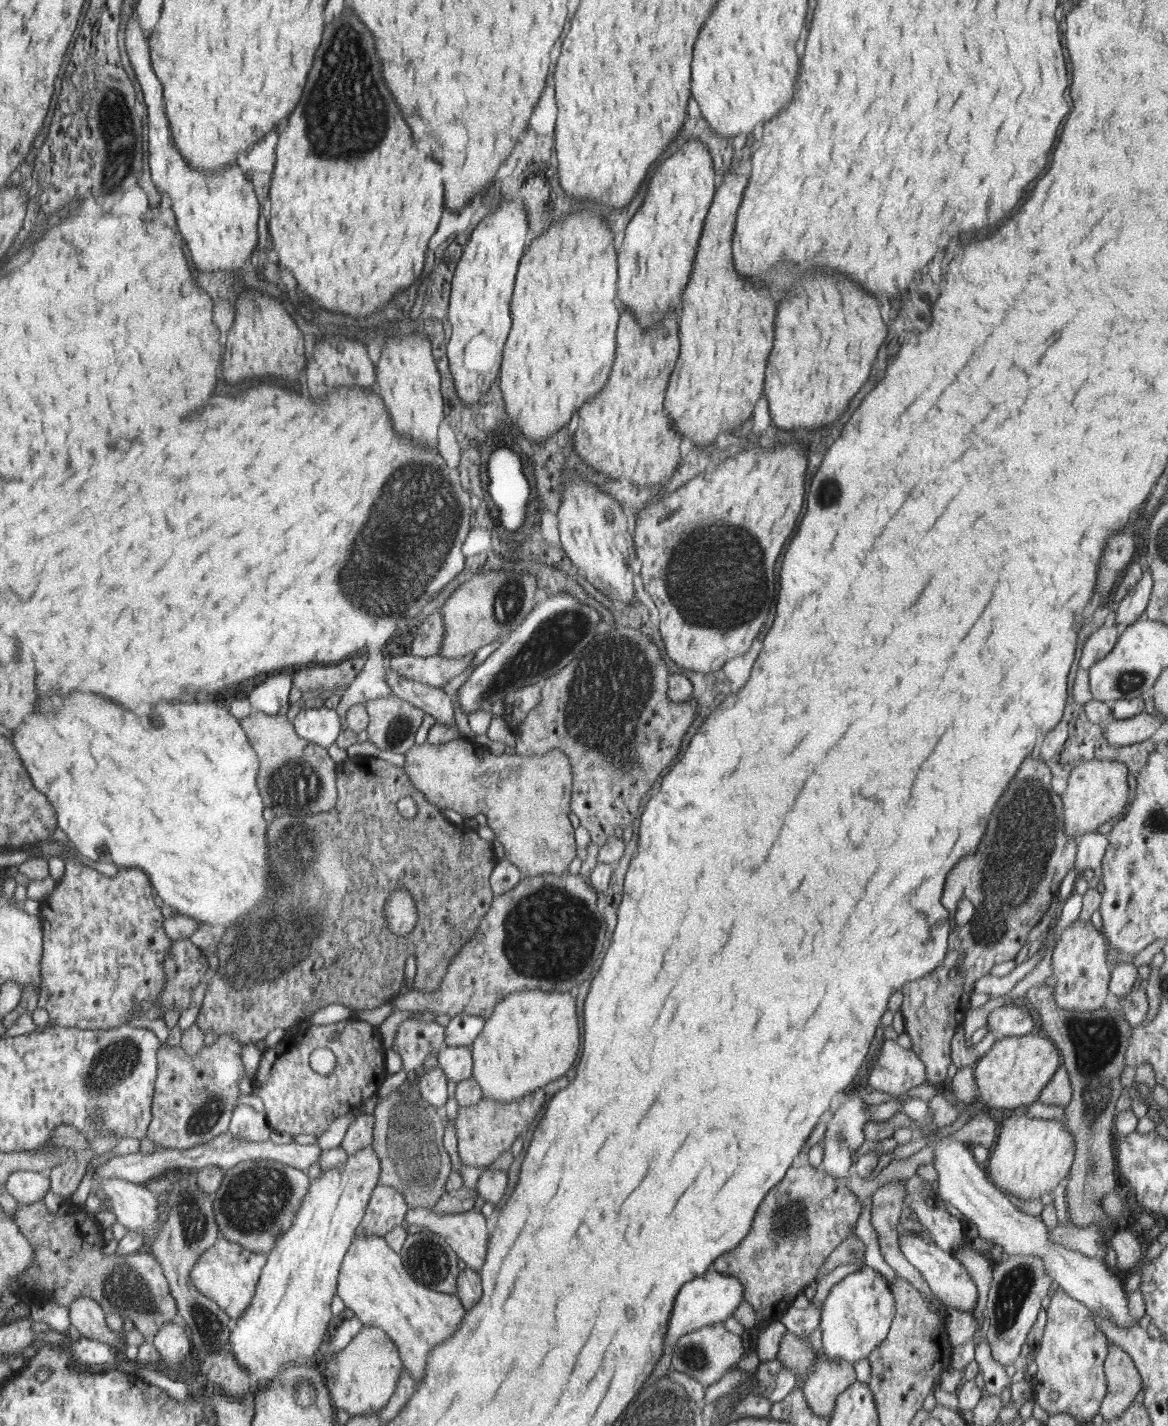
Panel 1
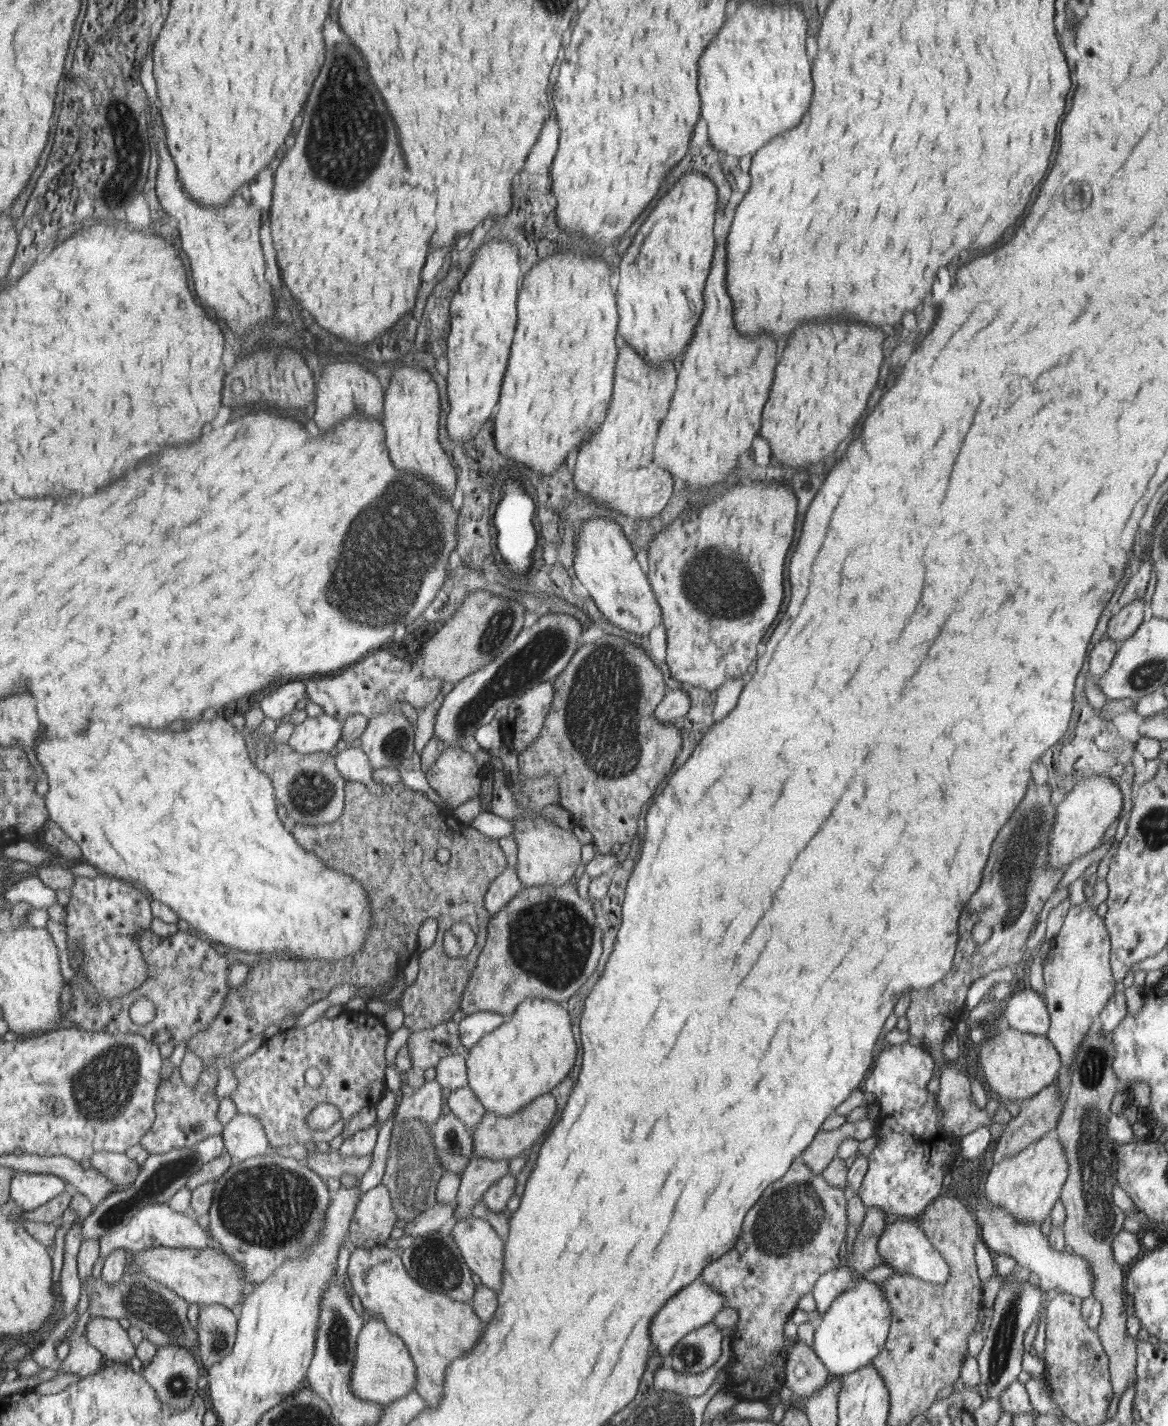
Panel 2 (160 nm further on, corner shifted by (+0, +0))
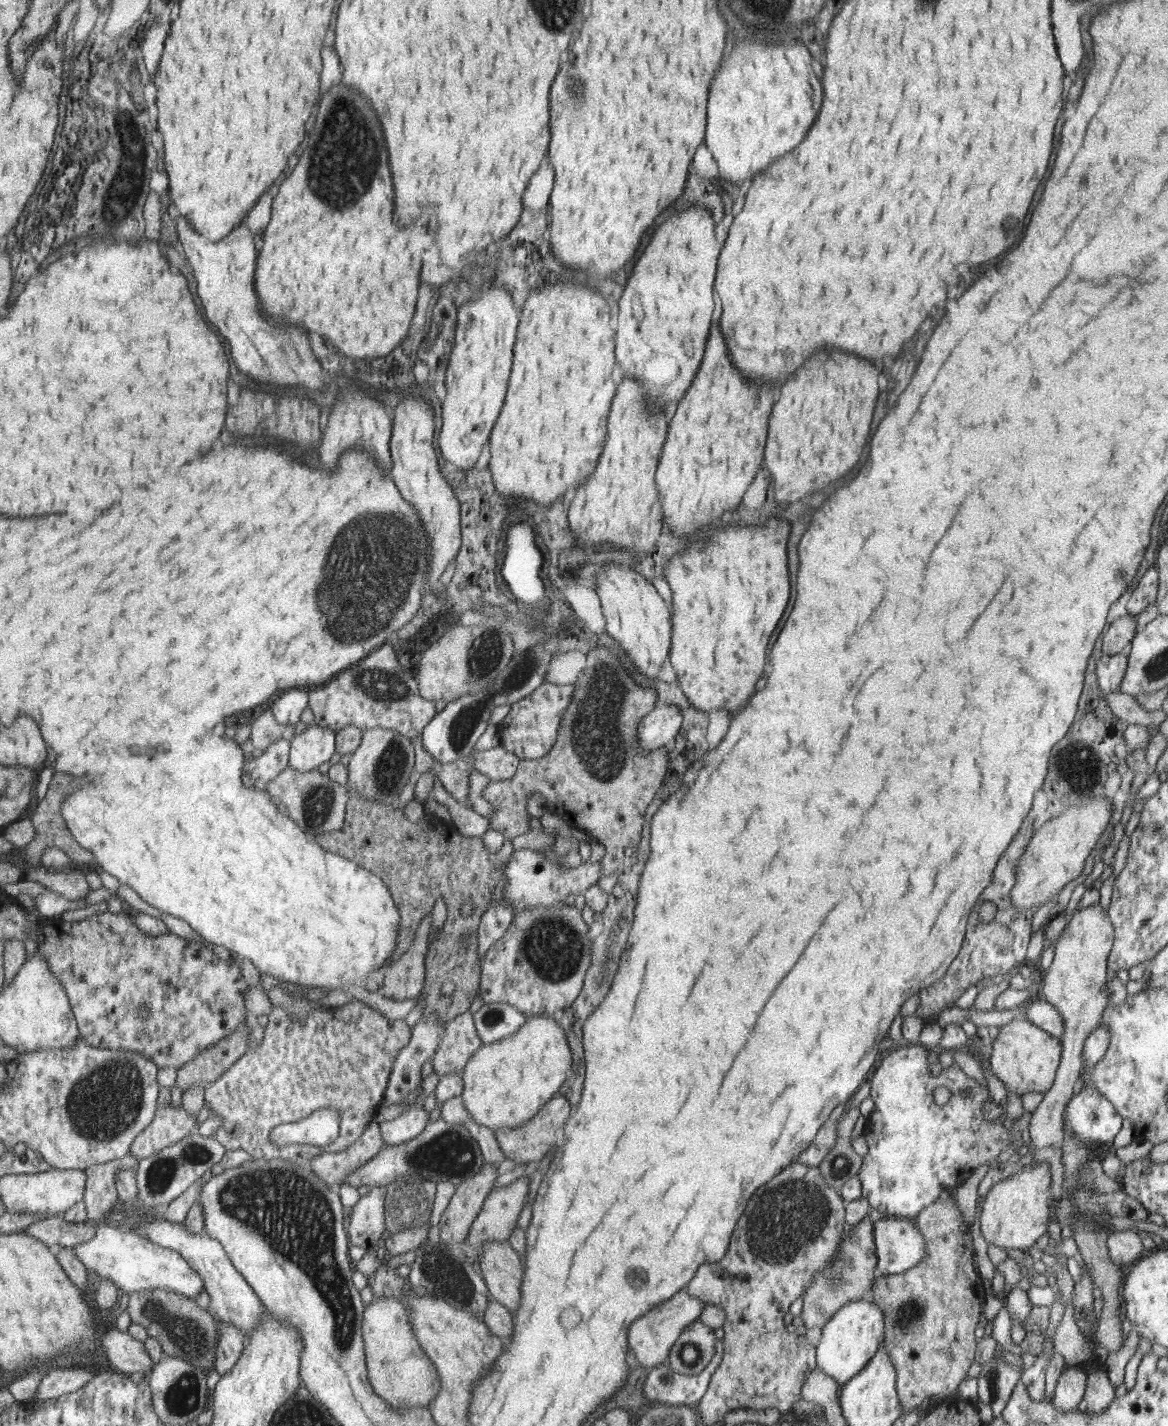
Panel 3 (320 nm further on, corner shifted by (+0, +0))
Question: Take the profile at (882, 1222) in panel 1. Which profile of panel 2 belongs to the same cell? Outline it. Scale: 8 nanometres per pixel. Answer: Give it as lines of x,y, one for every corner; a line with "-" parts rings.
876,1207
867,1209
862,1227
854,1242
854,1250
844,1264
852,1273
860,1275
858,1278
854,1278
852,1284
864,1279
862,1276
864,1273
885,1264
885,1260
878,1253
878,1242
880,1242
880,1236
887,1226
886,1216
888,1216
886,1212

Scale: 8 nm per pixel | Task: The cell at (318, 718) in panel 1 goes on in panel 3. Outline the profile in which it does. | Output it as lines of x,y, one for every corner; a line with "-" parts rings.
312,725
291,740
289,766
294,771
306,773
314,771
321,764
330,761
337,752
336,732

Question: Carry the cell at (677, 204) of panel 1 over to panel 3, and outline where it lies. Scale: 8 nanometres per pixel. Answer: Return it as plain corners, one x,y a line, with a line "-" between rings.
689,206
682,212
672,211
650,238
642,255
638,256
630,278
619,299
620,314
617,332
617,359
619,377
637,378
642,383
644,396
657,404
663,400
661,410
672,413
676,404
688,393
704,360
709,340
710,324
714,316
712,284
716,275
716,260
722,243
714,236
714,221
706,206

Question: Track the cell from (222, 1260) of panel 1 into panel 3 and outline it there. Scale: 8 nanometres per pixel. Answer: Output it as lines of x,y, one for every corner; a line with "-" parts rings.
100,1228
88,1242
72,1247
76,1258
97,1281
110,1279
120,1293
136,1293
149,1289
165,1289
196,1298
205,1289
205,1280
177,1251
157,1246
134,1234
132,1229

